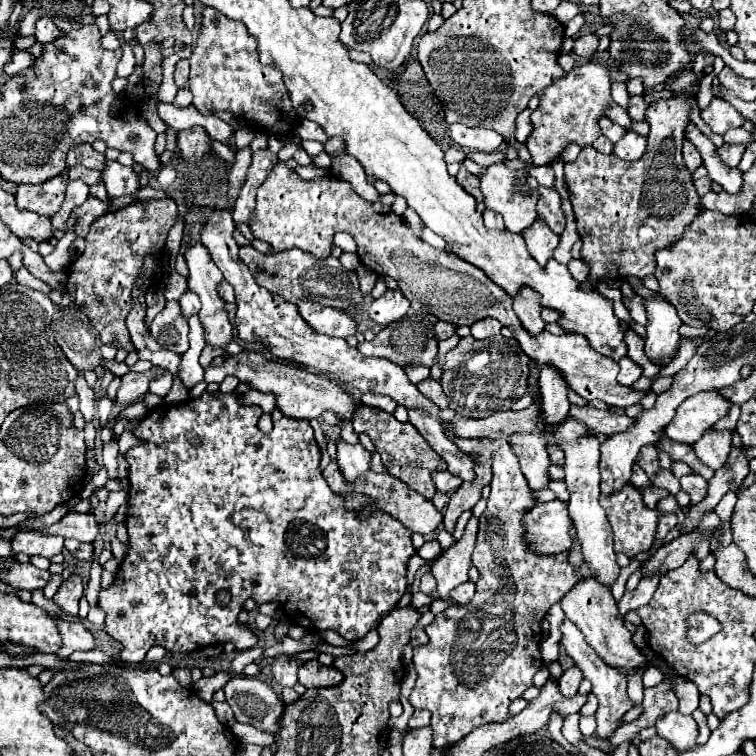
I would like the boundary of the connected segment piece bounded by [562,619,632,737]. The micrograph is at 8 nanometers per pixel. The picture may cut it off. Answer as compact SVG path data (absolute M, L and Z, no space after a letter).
M564 619L564 623L562 623L562 647L574 659L576 667L584 673L584 677L592 683L592 693L600 701L598 711L596 711L596 721L598 721L596 735L610 737L616 731L622 715L632 707L632 703L630 703L630 699L626 695L626 677L620 671L612 669L610 665L604 665L604 661L600 661L600 657L596 655L596 651L586 645L584 635L580 633L580 629L572 621L568 621L568 619Z

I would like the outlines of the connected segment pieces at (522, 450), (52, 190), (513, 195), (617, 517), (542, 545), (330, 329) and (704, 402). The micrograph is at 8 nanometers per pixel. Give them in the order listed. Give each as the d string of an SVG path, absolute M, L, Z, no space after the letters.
M536 433L512 435L510 441L512 441L516 453L520 453L520 461L522 461L520 467L522 467L522 473L524 473L530 489L532 491L548 489L550 459L546 453L546 441L540 441L540 437L536 437Z
M58 175L40 185L18 185L14 199L20 209L28 209L40 215L52 215L64 201L66 181Z
M502 161L492 163L480 175L480 191L484 195L484 205L504 217L504 225L512 233L522 233L538 217L536 213L536 193L538 183L534 177L528 177L524 171L510 171Z
M624 485L618 493L612 495L600 495L600 505L606 511L608 523L614 531L614 549L616 553L626 553L628 557L634 557L638 553L645 552L652 548L656 525L658 525L658 511L648 509L642 501L642 493L632 485Z
M560 499L536 505L524 519L526 537L530 545L540 553L562 553L572 551L574 541L570 537L572 519L568 505Z
M298 301L296 305L304 321L308 321L308 325L316 329L316 333L348 339L360 331L358 323L350 315L340 313L338 309L316 305L314 301Z
M702 391L688 397L676 411L676 417L666 427L672 441L694 445L720 417L732 407L732 401L718 391Z

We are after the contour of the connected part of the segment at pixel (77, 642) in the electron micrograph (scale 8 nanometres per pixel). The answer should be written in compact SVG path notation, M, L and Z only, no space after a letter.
M52 617L58 625L58 631L64 639L64 645L58 653L60 659L66 659L70 653L78 651L78 649L92 649L94 647L94 639L92 639L92 633L84 627L82 621L66 621L66 619L60 619L60 617Z

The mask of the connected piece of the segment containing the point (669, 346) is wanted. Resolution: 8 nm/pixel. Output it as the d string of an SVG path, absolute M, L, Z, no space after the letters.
M646 299L646 355L650 361L674 359L678 353L678 327L682 325L676 309L662 299Z

